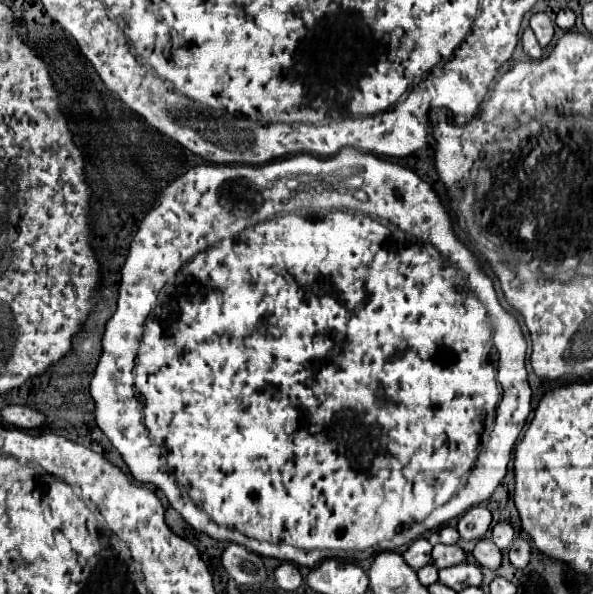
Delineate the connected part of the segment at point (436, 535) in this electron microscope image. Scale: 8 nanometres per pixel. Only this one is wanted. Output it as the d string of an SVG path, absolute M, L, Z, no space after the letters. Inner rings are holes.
M450 525L440 527L438 531L434 531L434 533L428 537L428 541L430 541L432 545L438 545L438 543L444 543L444 545L454 545L458 539L460 539L458 531L456 531L454 527L450 527Z

